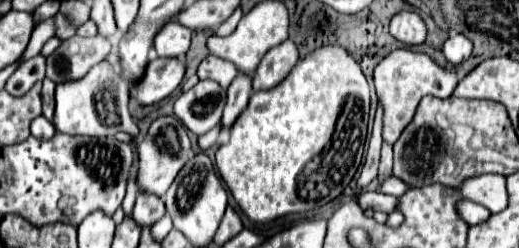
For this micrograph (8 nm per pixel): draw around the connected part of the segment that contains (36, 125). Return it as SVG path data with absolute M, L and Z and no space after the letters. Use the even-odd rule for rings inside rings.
M39 115L37 119L33 119L31 123L31 135L41 137L41 139L49 139L55 135L55 125L51 121L47 121L43 115Z

